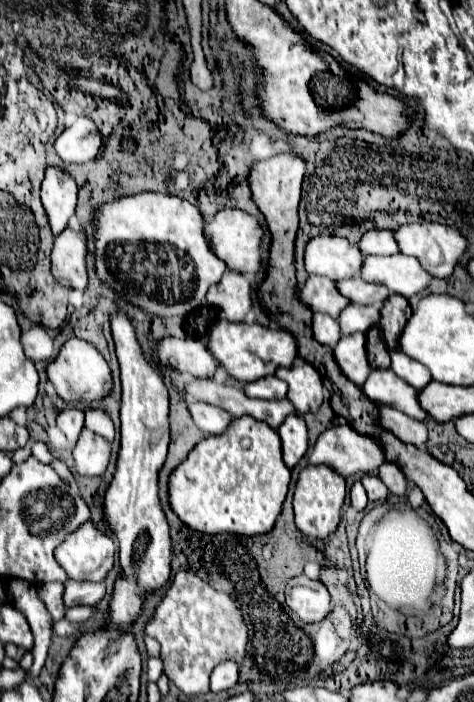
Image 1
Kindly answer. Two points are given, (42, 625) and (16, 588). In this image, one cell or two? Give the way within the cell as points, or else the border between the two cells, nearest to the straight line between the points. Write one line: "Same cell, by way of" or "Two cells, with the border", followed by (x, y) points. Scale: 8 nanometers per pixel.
Same cell, by way of (26, 594)

